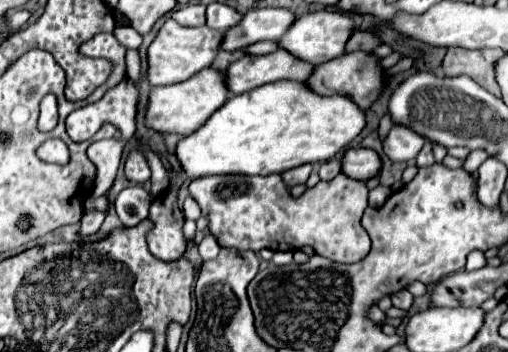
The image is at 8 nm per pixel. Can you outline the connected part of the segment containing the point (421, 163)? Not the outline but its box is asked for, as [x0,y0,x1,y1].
[415,143,435,167]

